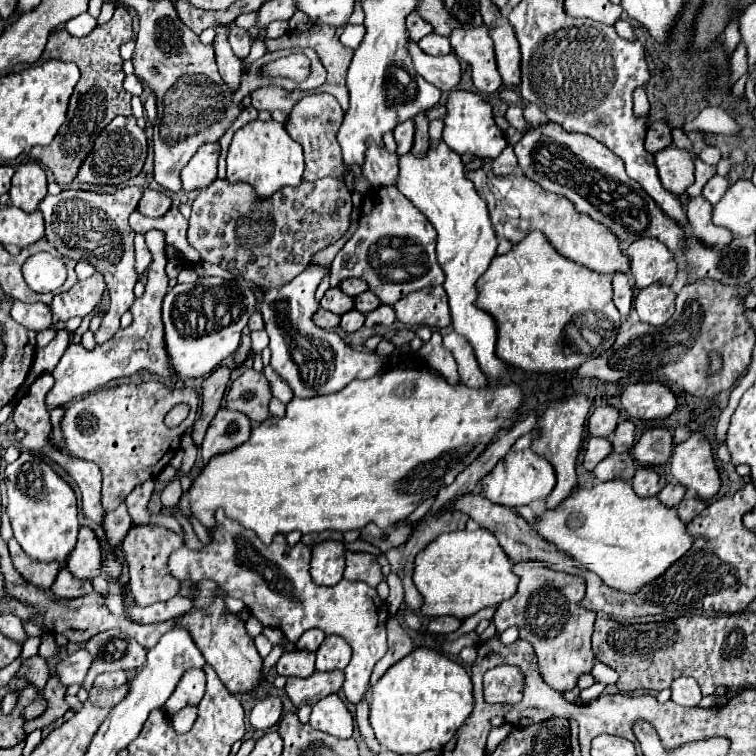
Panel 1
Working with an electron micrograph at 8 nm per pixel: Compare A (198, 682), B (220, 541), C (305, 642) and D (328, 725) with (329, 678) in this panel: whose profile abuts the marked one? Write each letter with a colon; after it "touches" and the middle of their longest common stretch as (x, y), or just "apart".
A: apart
B: touches (344, 679)
C: apart
D: touches (322, 698)

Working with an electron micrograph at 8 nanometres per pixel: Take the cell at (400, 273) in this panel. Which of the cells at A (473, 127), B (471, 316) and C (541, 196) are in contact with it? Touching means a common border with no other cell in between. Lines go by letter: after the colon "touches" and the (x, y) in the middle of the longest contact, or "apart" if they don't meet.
A: apart
B: touches (430, 224)
C: apart

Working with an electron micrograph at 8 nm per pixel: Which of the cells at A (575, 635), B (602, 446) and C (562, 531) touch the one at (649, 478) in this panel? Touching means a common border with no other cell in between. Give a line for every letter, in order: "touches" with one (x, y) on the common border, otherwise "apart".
A: apart
B: apart
C: touches (638, 495)

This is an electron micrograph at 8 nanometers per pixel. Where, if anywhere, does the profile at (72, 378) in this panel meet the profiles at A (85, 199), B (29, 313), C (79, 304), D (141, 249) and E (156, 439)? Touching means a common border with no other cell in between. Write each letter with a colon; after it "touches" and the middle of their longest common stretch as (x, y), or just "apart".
A: touches (109, 338)
B: apart
C: apart
D: touches (150, 253)
E: touches (87, 394)

